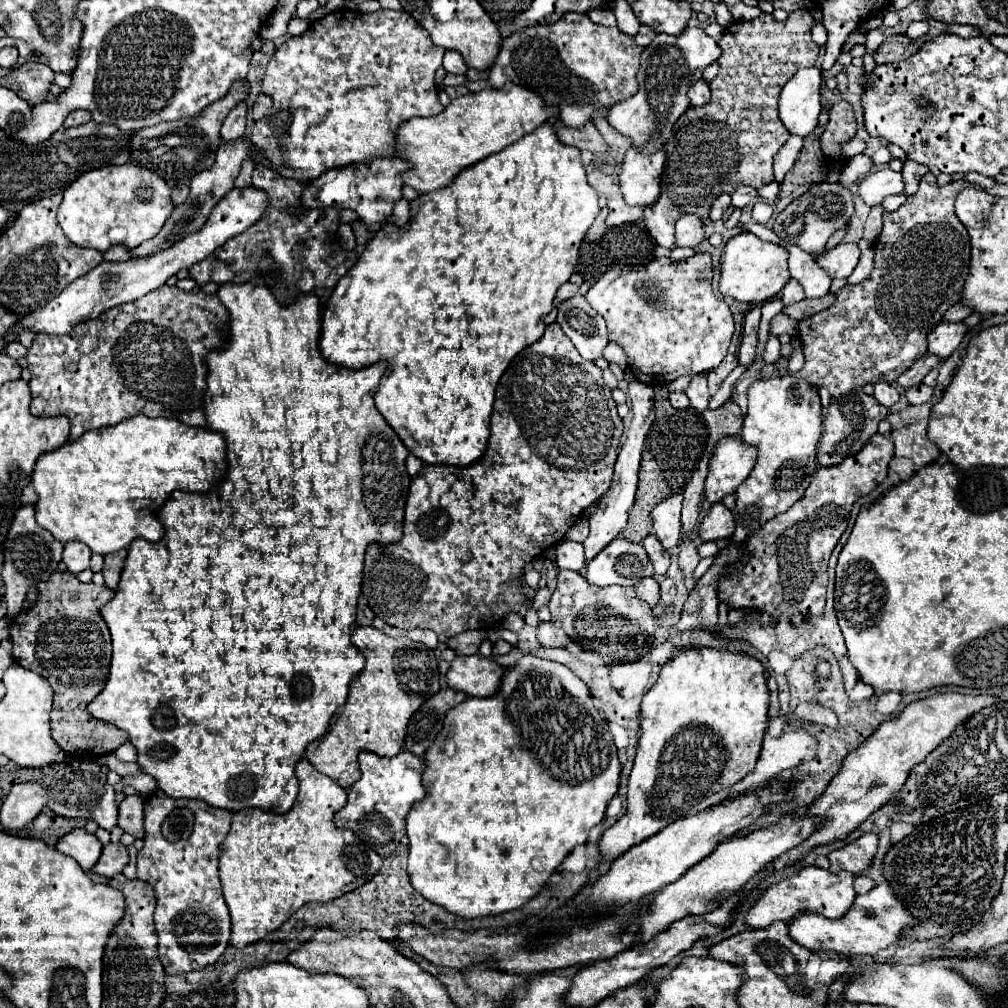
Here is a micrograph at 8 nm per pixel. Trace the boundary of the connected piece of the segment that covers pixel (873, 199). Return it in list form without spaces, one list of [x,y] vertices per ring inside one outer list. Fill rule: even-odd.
[[[879,169],[859,183],[859,195],[869,207],[879,205],[887,195],[895,195],[899,191],[903,191],[903,177],[901,171],[893,169]]]

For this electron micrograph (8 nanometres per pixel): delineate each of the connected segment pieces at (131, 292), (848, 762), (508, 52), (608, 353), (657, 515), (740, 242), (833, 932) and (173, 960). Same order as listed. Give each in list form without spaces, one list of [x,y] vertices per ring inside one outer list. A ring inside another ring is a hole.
[[[245,187],[245,189],[231,189],[211,211],[207,223],[203,225],[201,231],[187,235],[173,247],[145,257],[145,259],[129,259],[123,263],[101,263],[81,279],[75,279],[71,285],[67,285],[55,299],[51,299],[47,305],[31,311],[31,315],[25,315],[23,319],[17,321],[17,325],[11,329],[15,335],[13,341],[19,339],[21,331],[31,331],[35,335],[39,333],[49,333],[49,335],[67,335],[75,325],[97,319],[103,311],[135,301],[149,291],[155,291],[157,287],[165,285],[165,281],[181,269],[189,269],[193,263],[203,261],[207,255],[211,255],[217,247],[221,247],[227,239],[243,233],[249,229],[265,211],[267,207],[267,195],[261,189],[255,187]]]
[[[935,693],[931,697],[925,697],[921,701],[913,701],[907,705],[899,717],[893,721],[881,723],[881,727],[855,751],[847,755],[843,761],[841,771],[833,777],[829,787],[823,791],[823,795],[809,807],[807,815],[823,815],[827,823],[811,835],[811,839],[803,841],[799,847],[793,847],[787,851],[787,855],[781,855],[775,861],[775,871],[781,871],[793,863],[797,863],[801,857],[805,857],[813,847],[827,845],[839,839],[845,839],[867,815],[883,807],[883,803],[889,803],[893,795],[903,787],[903,783],[909,777],[909,771],[913,765],[921,763],[931,749],[935,749],[943,739],[947,739],[959,723],[969,719],[973,713],[981,711],[983,707],[995,703],[997,699],[991,695],[963,695],[963,693]]]
[[[567,13],[551,25],[533,25],[503,39],[501,51],[489,73],[493,87],[507,81],[519,83],[559,107],[559,117],[567,127],[583,127],[599,107],[611,107],[637,91],[637,71],[643,47],[617,27],[593,23],[587,15]]]
[[[613,341],[607,343],[607,347],[605,347],[605,351],[603,351],[603,357],[605,357],[609,363],[617,363],[621,369],[627,367],[625,353],[623,353],[623,351],[617,347],[617,343],[613,343]]]
[[[671,495],[653,509],[653,533],[665,549],[675,547],[681,539],[681,501],[683,495]]]
[[[743,231],[731,237],[723,249],[721,257],[721,281],[719,291],[737,301],[745,303],[765,303],[767,299],[779,295],[791,273],[787,269],[787,251],[775,243],[761,241],[757,235]]]
[[[887,881],[865,895],[857,895],[851,911],[837,921],[817,913],[803,913],[789,923],[791,937],[799,945],[811,951],[837,951],[843,955],[875,955],[879,949],[887,949],[897,943],[905,927],[915,927],[915,919],[911,919],[911,913],[903,907],[903,901],[895,895],[895,891],[891,891]]]
[[[155,791],[145,799],[145,807],[147,839],[143,839],[145,847],[137,855],[137,879],[155,887],[155,929],[159,935],[159,959],[167,975],[199,971],[215,963],[229,947],[231,919],[221,893],[217,859],[221,843],[231,827],[231,813],[225,809],[215,809],[203,801],[189,801],[189,807],[195,815],[195,829],[189,839],[169,843],[161,835],[161,825],[165,817],[175,809],[175,799]],[[189,841],[195,849],[187,849]]]

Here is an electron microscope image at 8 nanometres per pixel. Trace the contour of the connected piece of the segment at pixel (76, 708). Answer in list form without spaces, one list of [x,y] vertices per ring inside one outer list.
[[[69,571],[53,573],[47,581],[37,585],[39,597],[31,609],[23,609],[11,621],[13,659],[47,679],[53,687],[51,737],[59,747],[77,757],[101,757],[115,751],[127,741],[127,733],[93,719],[87,705],[101,693],[109,675],[111,663],[111,635],[99,609],[113,599],[109,587],[81,583]]]

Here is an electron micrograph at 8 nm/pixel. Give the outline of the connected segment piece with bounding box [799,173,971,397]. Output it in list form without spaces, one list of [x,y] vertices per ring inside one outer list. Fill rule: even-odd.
[[[927,173],[921,177],[915,195],[907,197],[897,211],[883,213],[883,231],[875,241],[875,267],[871,275],[863,283],[839,289],[831,307],[799,321],[799,335],[805,351],[805,365],[799,377],[813,387],[825,385],[833,397],[839,397],[841,393],[863,389],[865,383],[893,383],[915,359],[927,353],[927,335],[943,321],[945,311],[961,299],[969,271],[969,233],[953,211],[955,197],[969,185],[971,183],[957,179],[939,187],[935,175]]]

